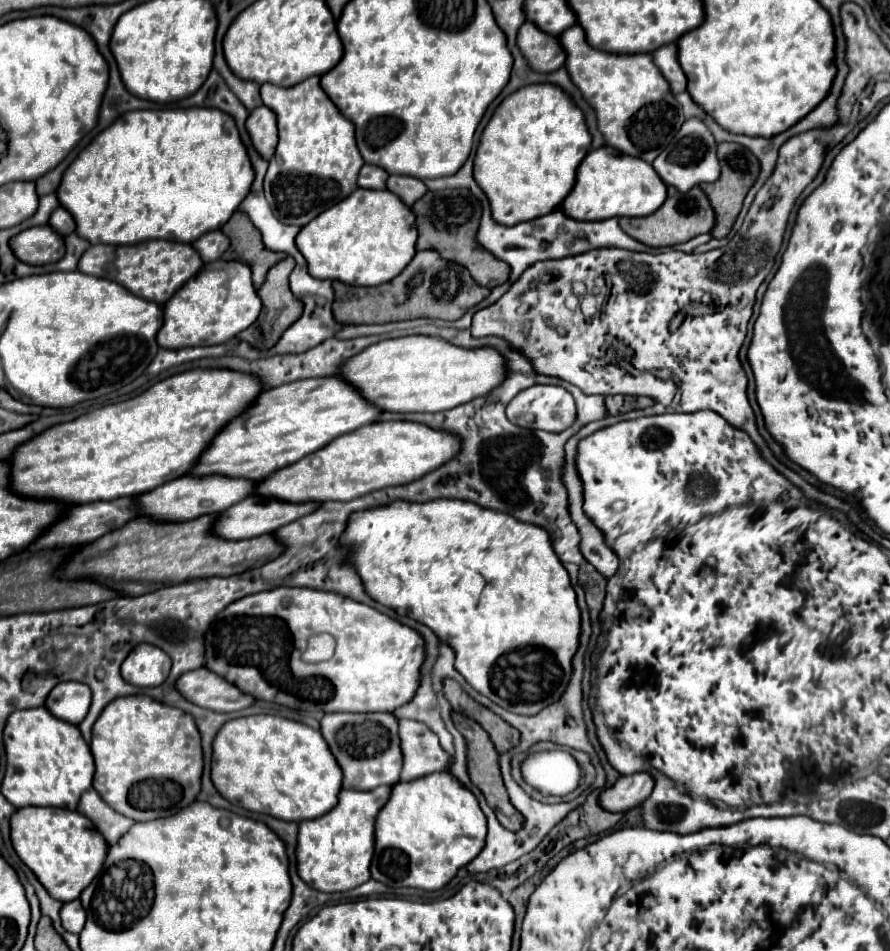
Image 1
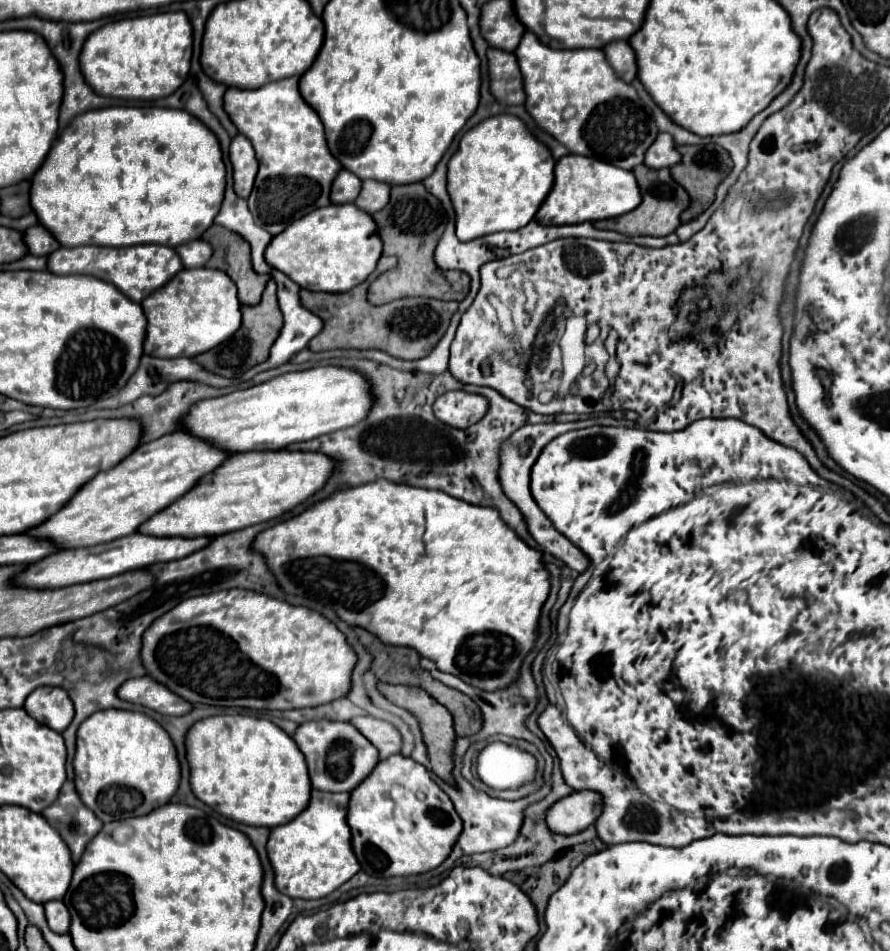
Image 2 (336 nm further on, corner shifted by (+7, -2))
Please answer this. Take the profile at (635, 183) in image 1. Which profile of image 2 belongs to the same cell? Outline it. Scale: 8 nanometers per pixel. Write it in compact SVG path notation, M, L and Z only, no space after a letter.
M567 154L555 164L555 184L535 214L535 220L545 226L577 224L585 220L593 222L625 214L625 210L633 210L637 202L641 202L641 192L637 190L637 180L629 170L587 156Z

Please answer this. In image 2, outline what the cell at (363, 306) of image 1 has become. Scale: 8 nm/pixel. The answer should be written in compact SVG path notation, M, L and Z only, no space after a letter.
M381 256L375 272L369 274L365 282L359 286L339 292L339 294L327 294L327 292L311 292L301 290L299 298L301 304L317 314L323 320L323 330L309 342L311 352L323 352L323 350L383 350L393 358L401 360L419 360L427 356L433 346L439 342L439 338L445 334L451 316L457 310L457 302L441 302L433 298L403 298L393 300L383 306L373 306L367 302L367 288L369 284L385 270L395 268L397 258L393 256Z

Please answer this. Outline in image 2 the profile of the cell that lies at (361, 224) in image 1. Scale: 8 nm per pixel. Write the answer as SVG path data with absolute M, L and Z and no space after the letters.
M331 204L291 222L277 234L267 250L265 262L287 274L295 284L311 292L345 292L361 284L381 258L381 238L369 214L353 204Z

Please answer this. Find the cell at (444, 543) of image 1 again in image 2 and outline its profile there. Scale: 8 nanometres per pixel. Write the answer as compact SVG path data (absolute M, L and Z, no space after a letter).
M375 480L369 484L355 486L355 488L337 490L329 498L309 506L305 512L301 512L285 522L279 522L279 524L263 530L261 534L257 534L251 544L251 550L259 552L265 558L265 562L269 562L267 566L269 566L271 574L275 576L277 586L285 594L305 596L309 600L313 600L313 596L315 596L321 604L333 608L337 612L337 616L343 622L347 622L349 626L361 626L367 632L371 632L373 636L377 636L379 640L401 640L401 646L415 648L421 656L431 658L439 670L445 670L449 674L457 674L461 680L465 680L481 690L497 690L497 688L509 686L517 680L521 662L529 654L529 650L533 648L533 642L537 638L541 606L549 596L549 572L545 570L545 566L541 562L541 554L537 550L525 546L525 542L521 542L521 538L517 538L517 534L513 534L513 530L509 530L509 526L505 526L505 522L501 522L497 510L467 504L465 500L453 498L441 490L413 488L413 486L395 484L389 480Z

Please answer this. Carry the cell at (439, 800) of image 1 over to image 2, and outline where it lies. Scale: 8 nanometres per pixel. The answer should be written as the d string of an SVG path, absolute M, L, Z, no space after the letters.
M401 754L381 760L357 786L357 790L351 792L347 824L351 828L353 852L361 864L361 870L369 876L407 876L433 870L449 856L453 842L461 834L461 818L457 818L449 796L431 780L425 766Z

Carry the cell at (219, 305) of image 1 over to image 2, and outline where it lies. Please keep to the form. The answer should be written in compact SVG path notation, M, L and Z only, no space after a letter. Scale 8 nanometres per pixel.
M183 268L175 278L161 286L161 290L155 290L145 298L145 302L141 302L147 316L143 352L155 358L193 358L203 354L205 350L225 342L225 338L241 326L239 306L237 288L225 272L211 268Z

